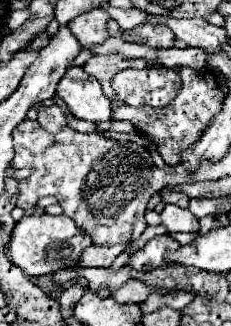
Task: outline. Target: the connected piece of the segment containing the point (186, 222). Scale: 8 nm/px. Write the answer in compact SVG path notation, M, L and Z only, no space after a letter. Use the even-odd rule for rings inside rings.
M166 204L164 210L160 212L160 218L162 218L162 226L170 234L174 234L174 232L198 232L198 228L200 228L198 220L188 210L184 210L176 204Z

